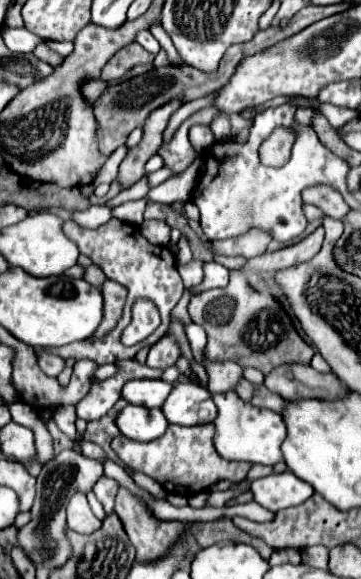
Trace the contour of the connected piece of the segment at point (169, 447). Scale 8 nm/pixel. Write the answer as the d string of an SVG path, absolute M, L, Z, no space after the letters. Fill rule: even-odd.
M169 425L167 433L151 443L139 443L133 441L125 435L119 435L113 439L111 447L119 455L123 463L127 463L133 471L145 473L157 483L163 485L165 491L173 495L181 495L185 499L207 491L213 483L217 481L231 481L239 483L247 477L251 463L231 463L219 457L219 453L213 447L213 435L215 435L215 425L195 425L195 427L183 427L183 425Z

